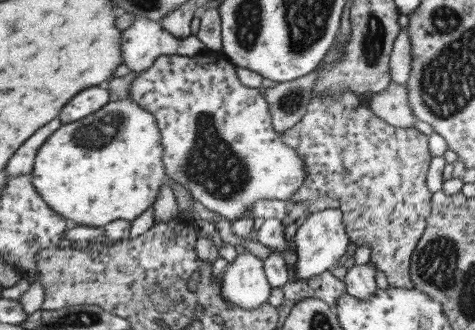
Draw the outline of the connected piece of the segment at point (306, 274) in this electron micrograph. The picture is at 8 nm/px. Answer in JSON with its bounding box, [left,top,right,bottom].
[292,208,350,279]

